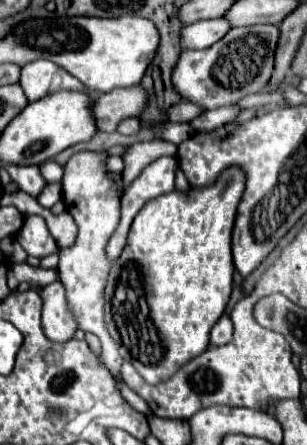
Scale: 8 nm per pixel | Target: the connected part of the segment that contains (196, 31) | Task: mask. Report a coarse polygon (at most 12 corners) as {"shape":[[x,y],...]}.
{"shape":[[223,18],[201,20],[181,28],[179,44],[203,50],[229,30]]}

